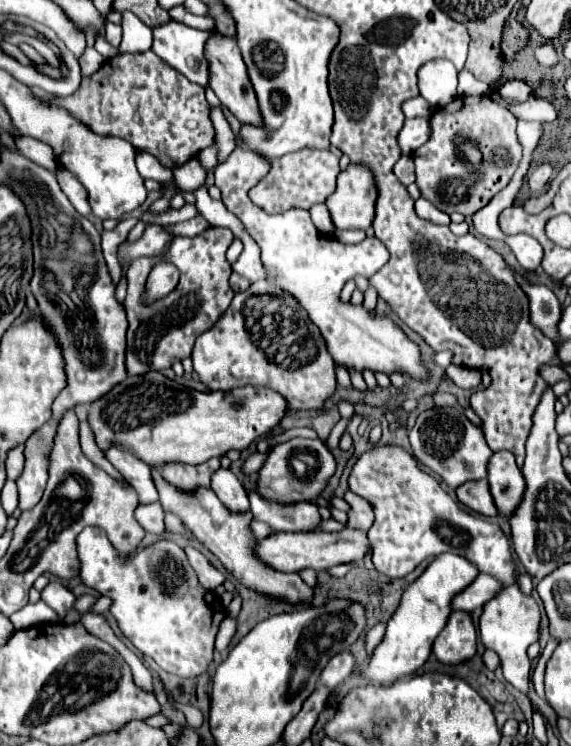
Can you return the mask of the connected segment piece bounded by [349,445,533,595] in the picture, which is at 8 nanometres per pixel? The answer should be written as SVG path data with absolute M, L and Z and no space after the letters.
M395 445L371 447L353 465L349 489L373 503L375 523L367 535L369 543L373 543L373 565L379 573L387 577L405 577L427 557L453 553L469 559L479 573L489 573L503 585L519 583L521 591L531 595L531 577L527 573L515 575L509 539L499 525L487 523L459 509L435 477L419 471L407 451Z

